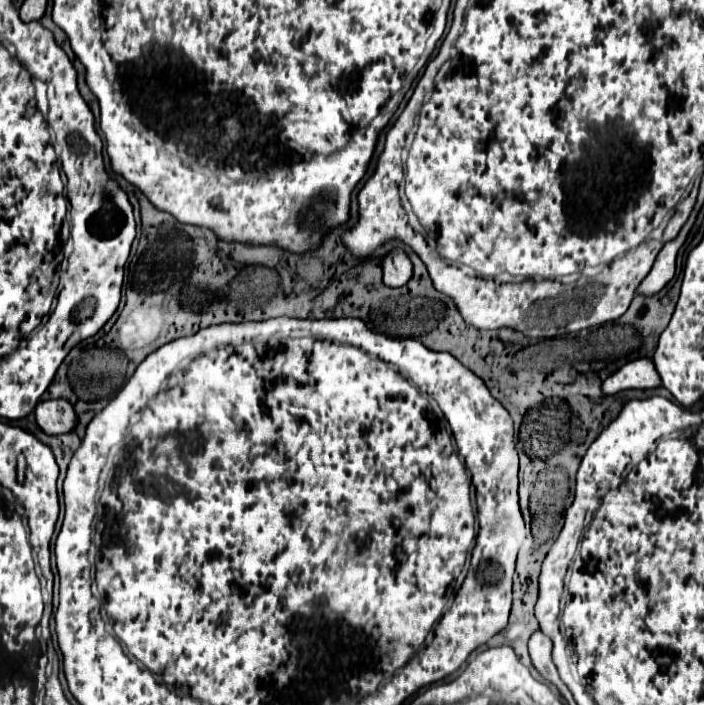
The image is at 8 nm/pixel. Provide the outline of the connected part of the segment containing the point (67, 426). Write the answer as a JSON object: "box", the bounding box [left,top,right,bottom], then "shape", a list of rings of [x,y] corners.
{"box":[36,400,78,436],"shape":[[[44,400],[36,406],[36,422],[46,434],[60,436],[76,428],[78,416],[68,400]]]}

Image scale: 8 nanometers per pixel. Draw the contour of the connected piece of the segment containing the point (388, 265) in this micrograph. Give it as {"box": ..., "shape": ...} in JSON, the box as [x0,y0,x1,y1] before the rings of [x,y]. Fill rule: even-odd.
{"box":[382,248,412,288],"shape":[[[400,248],[392,250],[382,258],[382,270],[384,270],[384,284],[390,288],[404,286],[412,278],[412,262]]]}

